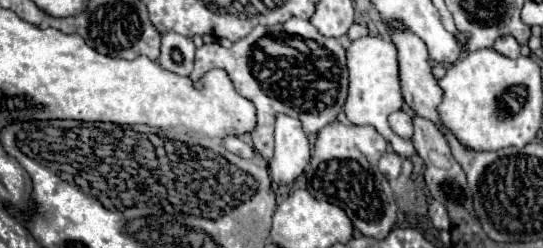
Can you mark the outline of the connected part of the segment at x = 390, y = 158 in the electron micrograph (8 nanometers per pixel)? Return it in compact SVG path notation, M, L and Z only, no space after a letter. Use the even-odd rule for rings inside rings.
M387 152L379 160L379 170L385 174L387 180L395 180L401 174L401 156L395 152Z

